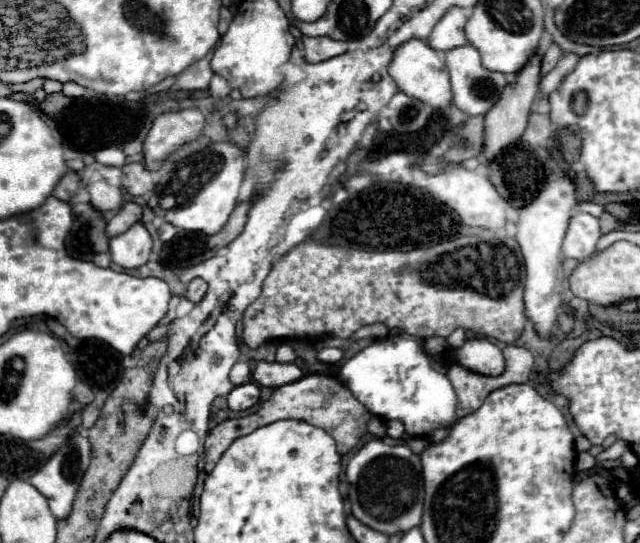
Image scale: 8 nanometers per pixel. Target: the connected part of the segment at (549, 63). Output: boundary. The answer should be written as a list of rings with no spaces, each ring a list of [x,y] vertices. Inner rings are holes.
[[[552,43],[552,45],[548,47],[548,51],[544,53],[544,59],[542,59],[542,75],[550,73],[560,59],[562,59],[562,49],[560,49],[556,43]]]

